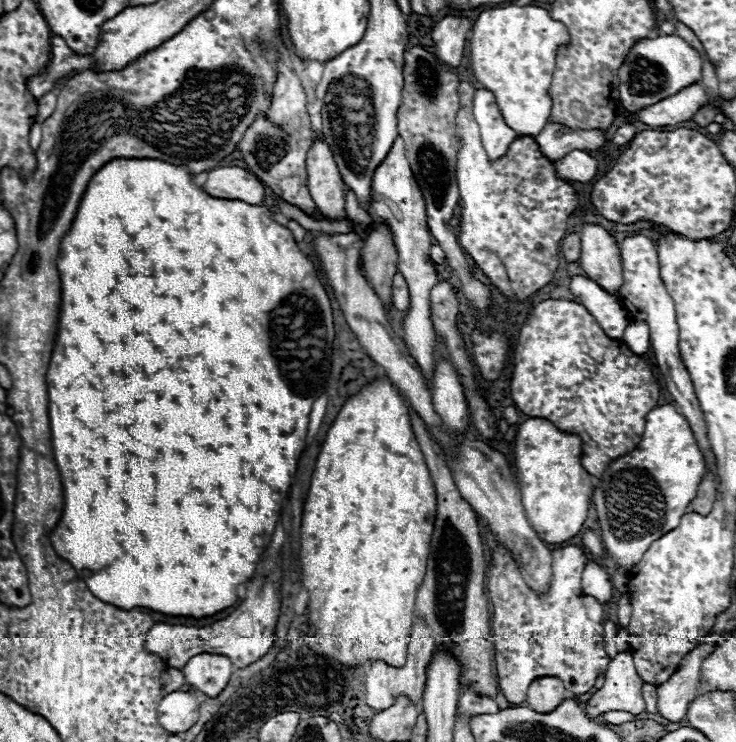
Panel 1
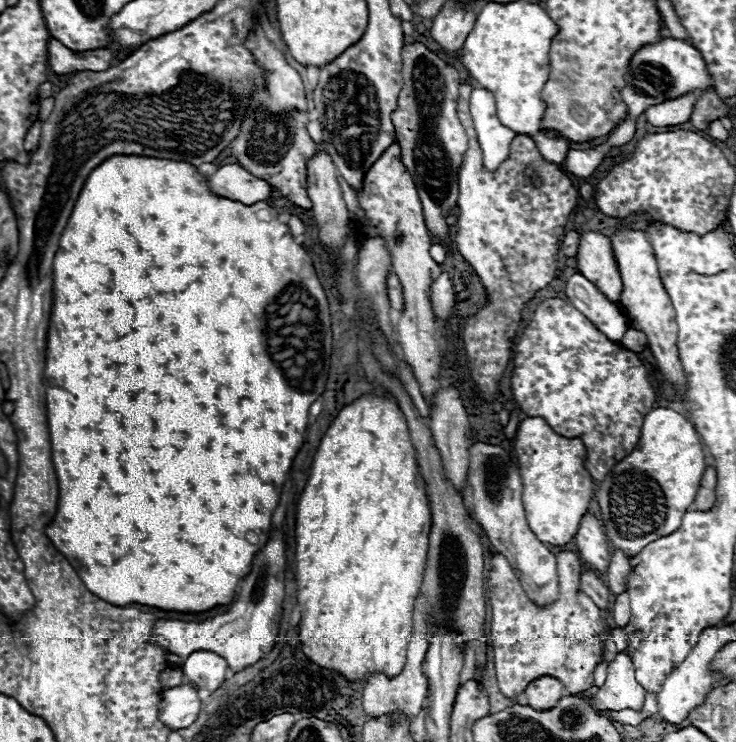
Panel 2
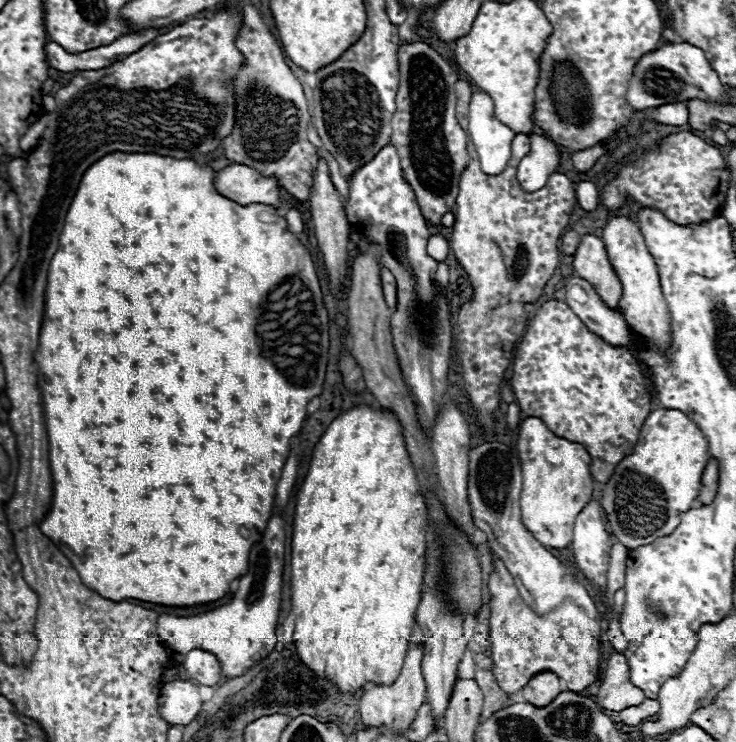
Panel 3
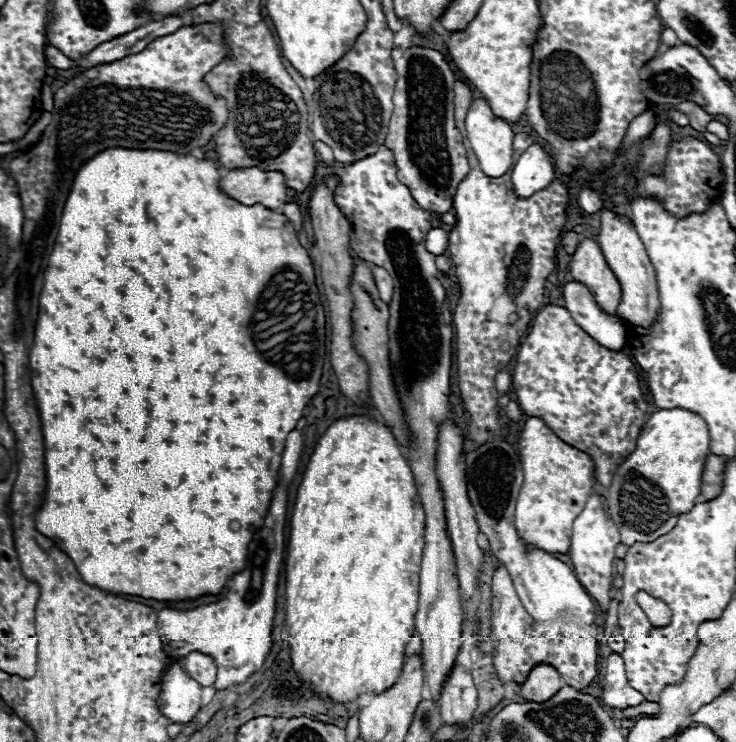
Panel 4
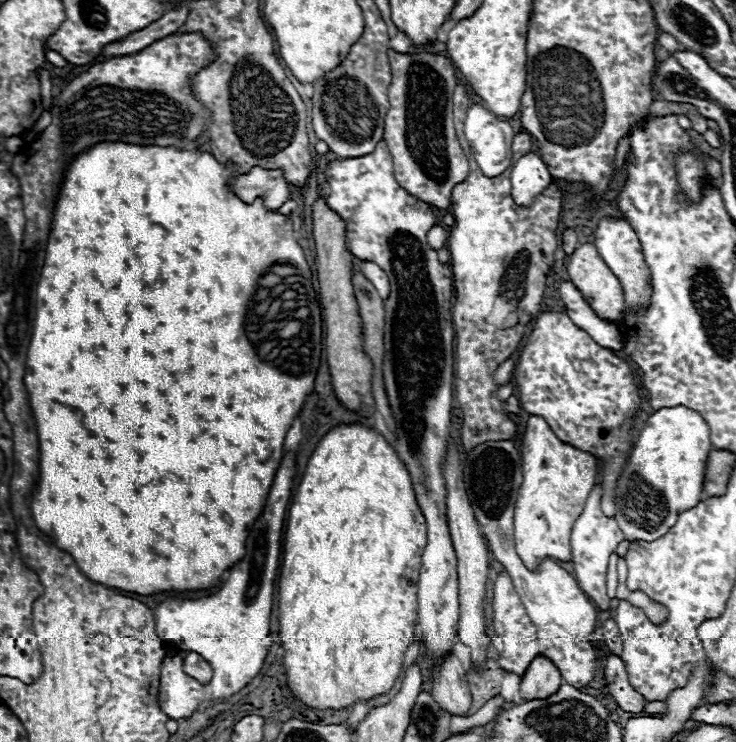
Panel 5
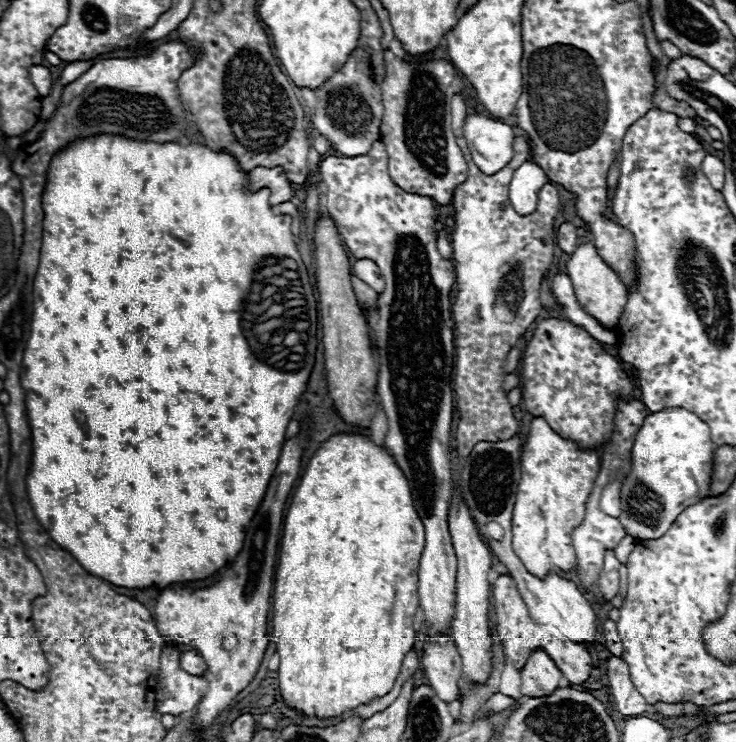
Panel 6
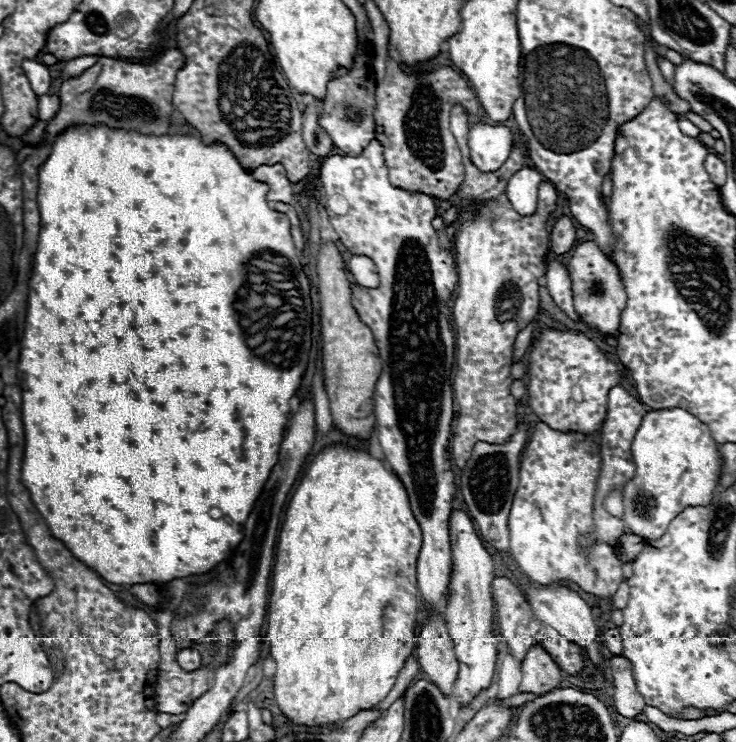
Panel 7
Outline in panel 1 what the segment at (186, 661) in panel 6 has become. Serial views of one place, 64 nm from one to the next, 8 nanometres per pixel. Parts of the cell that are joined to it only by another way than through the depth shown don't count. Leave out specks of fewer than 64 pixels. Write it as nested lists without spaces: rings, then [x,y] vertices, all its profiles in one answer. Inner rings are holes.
[[[208,652],[192,656],[182,668],[186,682],[210,698],[216,698],[224,690],[232,676],[232,670],[234,666],[226,656]]]

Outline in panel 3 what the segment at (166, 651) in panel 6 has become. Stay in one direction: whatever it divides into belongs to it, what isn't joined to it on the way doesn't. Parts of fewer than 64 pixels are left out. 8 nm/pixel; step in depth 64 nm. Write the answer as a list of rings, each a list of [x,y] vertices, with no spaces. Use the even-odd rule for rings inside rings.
[[[176,676],[172,682],[164,682],[158,698],[158,712],[170,726],[186,726],[190,724],[200,708],[200,692],[198,684],[186,680],[184,676]]]

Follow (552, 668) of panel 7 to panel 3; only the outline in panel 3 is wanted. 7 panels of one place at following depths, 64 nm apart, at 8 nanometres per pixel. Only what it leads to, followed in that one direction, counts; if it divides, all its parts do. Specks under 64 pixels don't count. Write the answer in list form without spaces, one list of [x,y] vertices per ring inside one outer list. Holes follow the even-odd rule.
[[[544,670],[530,678],[530,682],[522,688],[522,694],[526,702],[534,706],[546,706],[562,692],[562,688],[564,688],[562,680],[554,672]]]

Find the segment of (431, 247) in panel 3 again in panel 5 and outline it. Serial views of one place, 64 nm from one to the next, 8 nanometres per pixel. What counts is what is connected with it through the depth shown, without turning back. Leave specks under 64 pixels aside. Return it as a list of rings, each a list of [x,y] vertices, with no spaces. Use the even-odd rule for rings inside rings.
[[[434,226],[430,232],[428,232],[428,242],[434,250],[440,250],[442,244],[448,240],[448,232],[442,228],[442,226]]]

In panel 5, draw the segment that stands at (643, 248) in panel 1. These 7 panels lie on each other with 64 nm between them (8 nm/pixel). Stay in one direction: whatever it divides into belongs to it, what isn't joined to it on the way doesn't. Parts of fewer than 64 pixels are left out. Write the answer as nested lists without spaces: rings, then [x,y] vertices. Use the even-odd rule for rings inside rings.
[[[604,216],[600,219],[594,236],[596,236],[594,246],[598,248],[598,254],[608,264],[608,268],[616,274],[616,278],[620,280],[620,284],[624,288],[624,302],[626,302],[624,310],[628,310],[632,306],[648,304],[650,294],[652,294],[652,288],[650,288],[650,272],[648,272],[648,266],[644,264],[642,248],[640,248],[638,236],[632,230],[632,226],[623,218]]]

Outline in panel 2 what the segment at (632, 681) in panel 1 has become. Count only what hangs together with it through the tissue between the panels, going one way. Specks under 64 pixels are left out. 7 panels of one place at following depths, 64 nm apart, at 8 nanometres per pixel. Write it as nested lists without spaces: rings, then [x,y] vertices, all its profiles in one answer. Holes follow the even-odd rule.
[[[620,652],[612,662],[608,662],[608,678],[590,702],[596,710],[640,710],[644,704],[644,694],[644,688],[634,678],[630,656]]]

